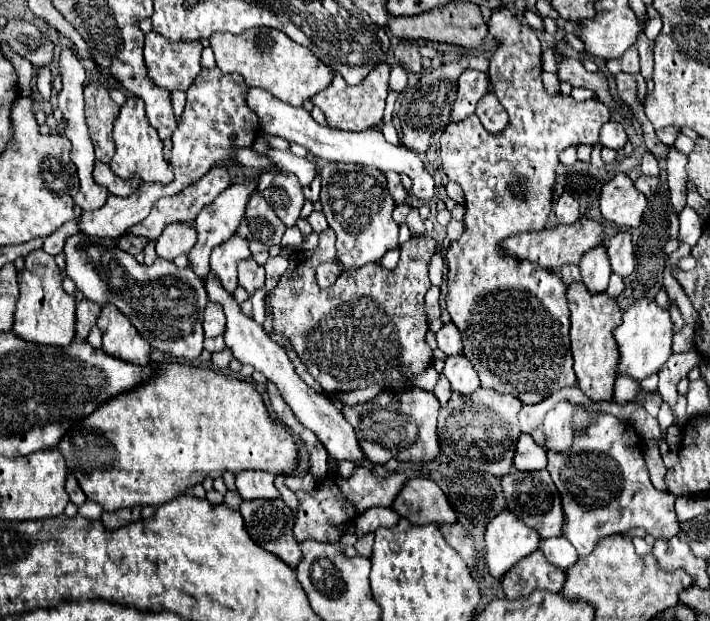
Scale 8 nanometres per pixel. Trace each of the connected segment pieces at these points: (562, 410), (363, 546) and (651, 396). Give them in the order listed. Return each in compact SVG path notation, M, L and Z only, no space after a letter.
M570 401L558 403L544 417L544 433L546 433L546 449L548 451L568 451L572 445L572 413L574 405Z
M366 533L366 535L362 535L362 537L358 539L356 551L358 551L360 555L364 555L364 557L370 557L372 545L374 545L374 533Z
M640 391L638 397L636 397L636 401L644 401L644 403L646 403L646 411L648 411L652 417L658 415L658 409L660 409L660 405L662 405L662 399L660 399L658 393L646 393L646 391Z

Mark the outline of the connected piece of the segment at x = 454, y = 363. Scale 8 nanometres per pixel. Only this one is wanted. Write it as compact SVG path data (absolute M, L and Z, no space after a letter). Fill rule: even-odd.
M464 355L446 357L446 365L444 365L442 373L450 381L452 389L458 391L458 393L470 395L480 387L480 379L478 379L474 367L470 365L470 361Z

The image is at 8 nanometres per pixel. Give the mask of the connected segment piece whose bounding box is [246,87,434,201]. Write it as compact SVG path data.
M250 87L248 89L246 103L258 115L260 127L262 127L264 133L278 135L278 137L282 137L282 139L286 139L290 143L298 143L298 145L306 147L310 153L314 153L316 157L326 159L326 161L374 165L374 167L378 167L384 173L388 173L388 171L406 173L412 179L412 189L410 191L412 191L414 197L418 197L420 201L430 201L434 197L434 179L426 173L424 163L420 161L420 157L414 151L402 147L402 145L386 143L386 139L382 137L380 129L342 131L342 129L334 129L330 125L318 125L304 107L286 105L286 103L278 101L276 97L272 97L270 93L266 93L264 89L258 89L258 87Z

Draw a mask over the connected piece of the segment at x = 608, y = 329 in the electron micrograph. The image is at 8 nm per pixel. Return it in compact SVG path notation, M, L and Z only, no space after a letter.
M572 283L568 287L568 305L572 313L572 355L574 355L574 371L578 377L578 387L594 401L608 401L614 393L614 381L618 377L618 345L612 335L614 327L620 325L622 313L616 299L608 297L606 293L590 295L582 283Z

